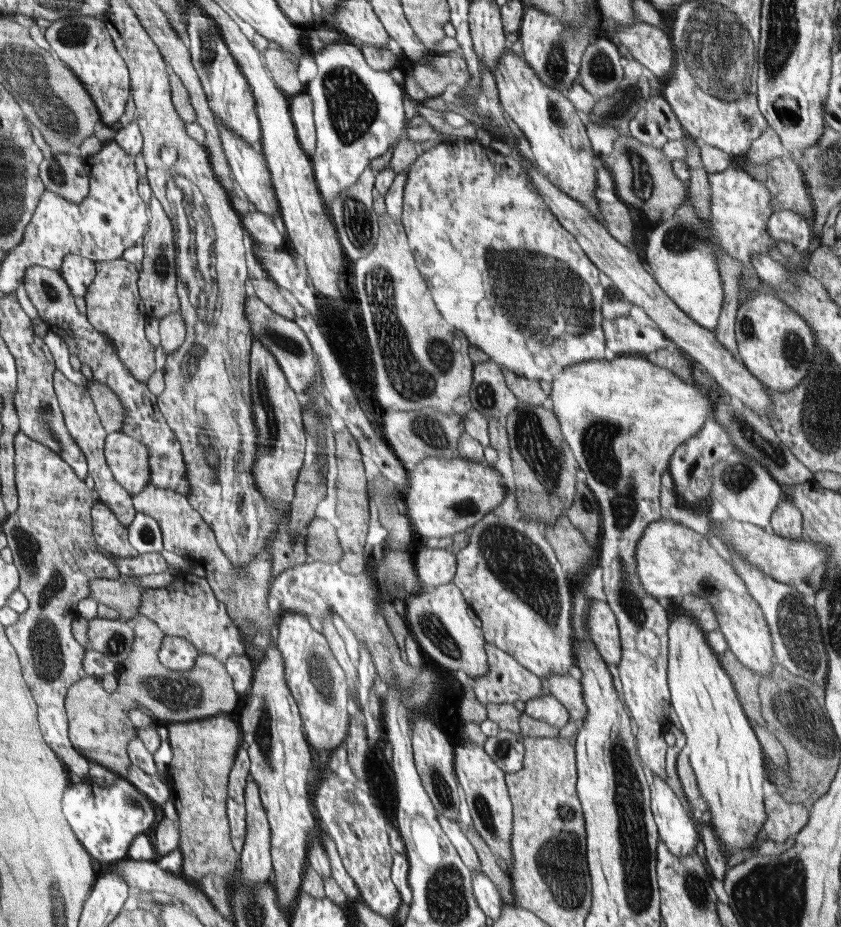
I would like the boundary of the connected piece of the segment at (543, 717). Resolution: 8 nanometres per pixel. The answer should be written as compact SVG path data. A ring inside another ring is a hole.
M542 695L527 700L524 712L536 720L546 722L559 729L571 722L568 708L556 700L554 695Z

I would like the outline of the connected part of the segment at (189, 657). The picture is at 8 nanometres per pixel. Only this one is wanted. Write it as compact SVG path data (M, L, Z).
M165 635L159 649L158 658L166 669L178 672L192 670L199 652L190 640L178 636Z

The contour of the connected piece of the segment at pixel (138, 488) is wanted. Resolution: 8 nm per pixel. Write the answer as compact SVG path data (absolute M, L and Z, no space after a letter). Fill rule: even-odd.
M117 431L107 434L104 452L115 479L131 494L142 492L152 475L144 443Z

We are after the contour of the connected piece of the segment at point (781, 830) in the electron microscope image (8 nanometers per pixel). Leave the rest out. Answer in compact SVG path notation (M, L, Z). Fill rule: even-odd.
M771 790L764 804L767 804L764 832L774 842L783 843L789 836L796 835L808 824L809 810L803 804L788 802L778 792Z

